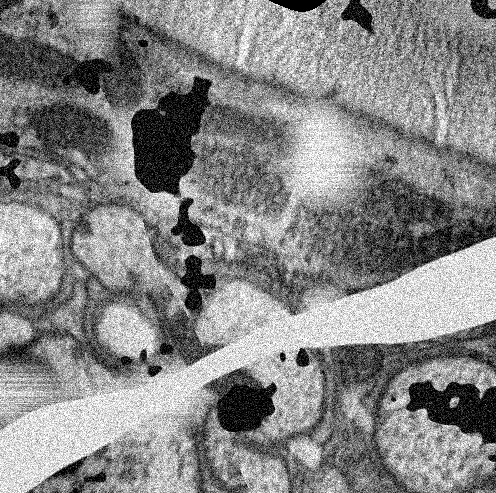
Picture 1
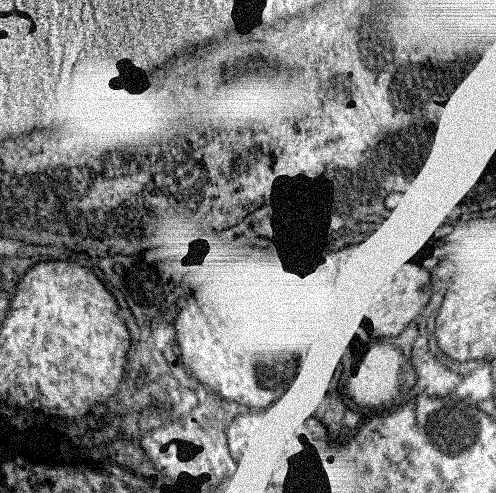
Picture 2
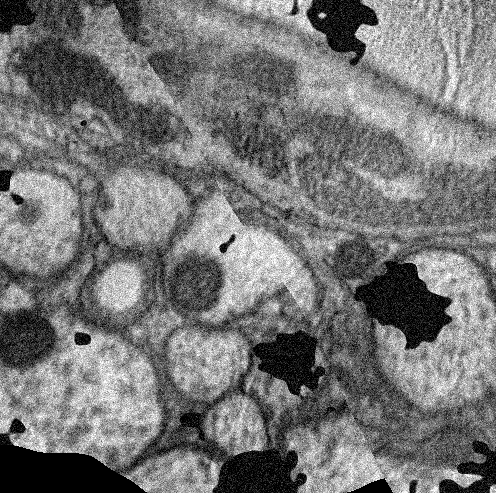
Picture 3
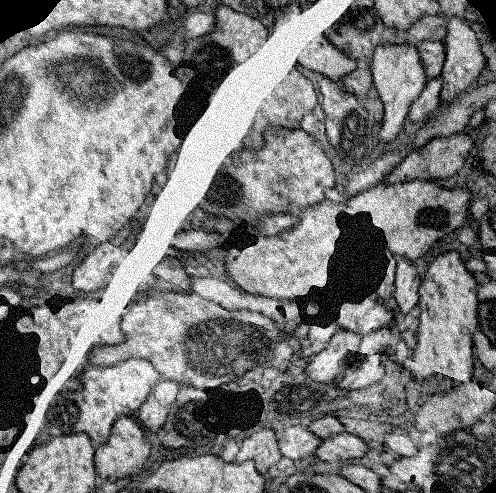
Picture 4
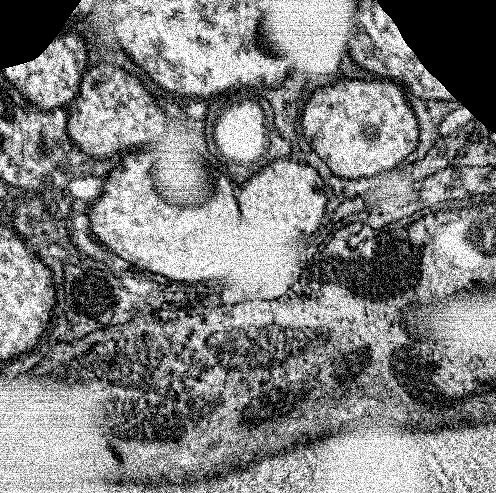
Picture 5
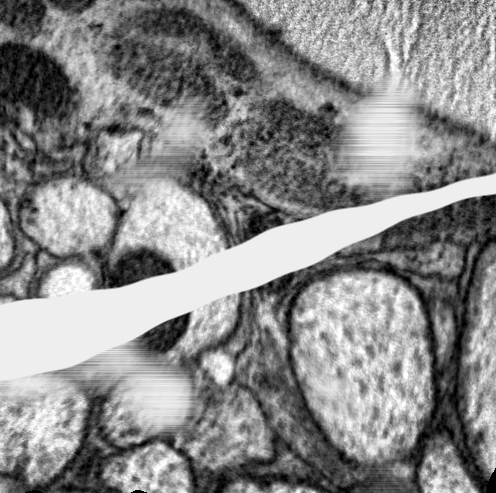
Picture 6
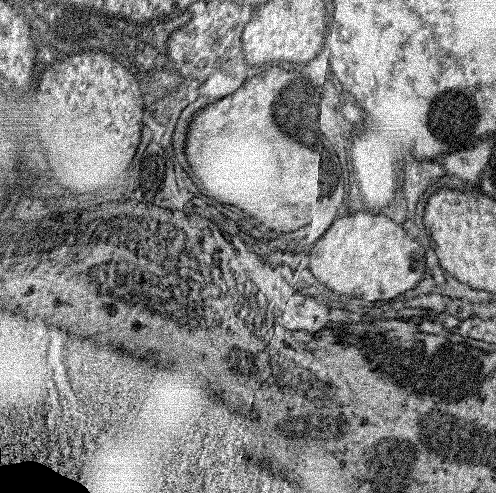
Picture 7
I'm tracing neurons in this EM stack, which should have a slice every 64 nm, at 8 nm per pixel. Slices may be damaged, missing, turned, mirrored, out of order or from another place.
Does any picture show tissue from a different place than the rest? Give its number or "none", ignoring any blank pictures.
4

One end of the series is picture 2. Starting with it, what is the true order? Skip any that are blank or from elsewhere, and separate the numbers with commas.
2, 3, 5, 7, 6, 1

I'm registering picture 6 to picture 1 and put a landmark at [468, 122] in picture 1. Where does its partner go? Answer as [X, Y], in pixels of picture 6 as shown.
[422, 76]

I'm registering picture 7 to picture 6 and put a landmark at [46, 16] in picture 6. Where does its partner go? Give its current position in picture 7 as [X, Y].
[416, 433]

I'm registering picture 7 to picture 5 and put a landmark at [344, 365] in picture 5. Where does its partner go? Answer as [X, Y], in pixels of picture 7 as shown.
[318, 418]

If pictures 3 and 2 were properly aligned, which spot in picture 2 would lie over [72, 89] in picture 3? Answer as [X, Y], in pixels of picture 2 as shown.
[412, 162]

